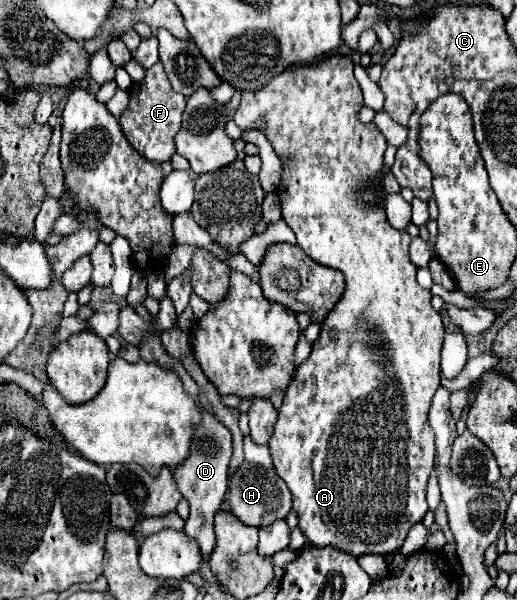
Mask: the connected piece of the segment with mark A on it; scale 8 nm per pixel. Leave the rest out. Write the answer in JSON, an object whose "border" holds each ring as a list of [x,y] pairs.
{"border":[[[328,56],[320,62],[308,64],[308,66],[290,66],[286,68],[280,76],[272,76],[264,88],[258,92],[244,92],[240,106],[234,114],[234,122],[240,130],[252,130],[256,122],[262,122],[264,126],[260,132],[270,140],[276,156],[282,162],[282,178],[276,194],[280,196],[280,206],[282,206],[282,216],[286,224],[294,230],[298,238],[298,246],[318,264],[340,270],[346,278],[346,290],[340,298],[340,302],[334,306],[334,310],[328,314],[328,318],[320,326],[320,336],[312,344],[310,356],[296,368],[292,382],[284,394],[284,404],[278,410],[278,420],[274,426],[274,434],[270,438],[270,454],[274,462],[276,474],[284,480],[290,492],[292,492],[292,504],[294,512],[298,514],[298,528],[302,530],[304,538],[312,546],[334,546],[344,552],[350,552],[352,556],[364,556],[364,554],[394,554],[400,550],[400,544],[404,544],[408,530],[416,524],[422,522],[424,514],[428,512],[426,506],[426,482],[428,476],[432,474],[434,466],[434,432],[428,426],[428,408],[432,402],[434,392],[440,386],[440,350],[444,344],[444,324],[440,312],[436,312],[430,304],[430,290],[424,290],[416,282],[416,266],[410,262],[408,256],[408,246],[410,246],[410,236],[406,230],[396,230],[388,224],[386,212],[384,212],[384,202],[376,200],[376,196],[382,190],[382,168],[384,168],[384,152],[386,152],[386,138],[384,134],[376,128],[376,124],[362,124],[358,120],[358,110],[364,106],[362,102],[362,92],[360,86],[354,78],[354,62],[348,56]]]}

